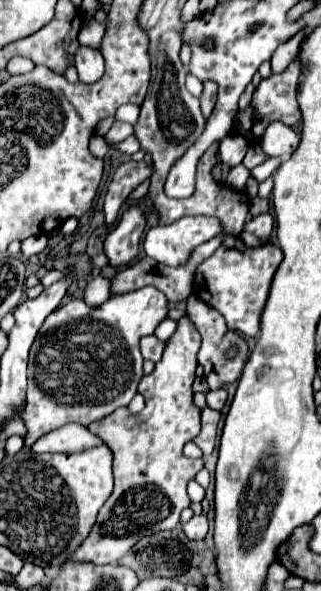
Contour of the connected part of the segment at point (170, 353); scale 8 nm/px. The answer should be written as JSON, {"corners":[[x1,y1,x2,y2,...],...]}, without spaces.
{"corners":[[182,316,178,320,178,330,174,336,166,342,164,356,160,362,156,362,154,370,146,376,142,376,138,384,138,392,146,400,146,408,140,414,130,414,126,408,118,408,112,412,112,416,106,416,98,422,92,422,88,430,96,436,100,436,106,446,114,454,114,492,102,506,98,514,98,522,92,528,90,536,84,540,84,544,74,552,74,562,92,562,92,564,108,564,122,558,142,536,170,530,180,522,180,512,190,506,190,498,186,494,186,484,196,476,196,472,204,466,202,458,186,458,182,454,182,448,186,442,190,442,200,432,200,408,192,404,192,382,194,372,198,366,196,352,200,350,200,332,192,328,192,322]]}

